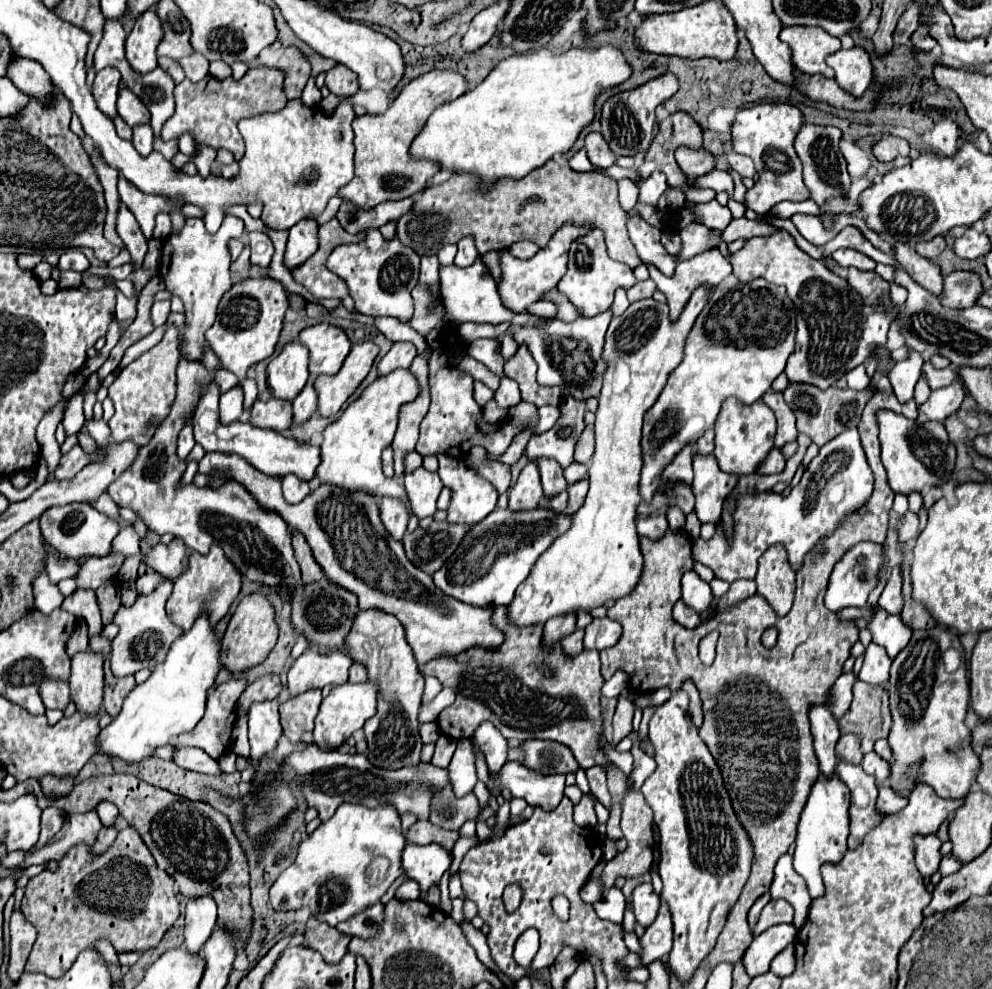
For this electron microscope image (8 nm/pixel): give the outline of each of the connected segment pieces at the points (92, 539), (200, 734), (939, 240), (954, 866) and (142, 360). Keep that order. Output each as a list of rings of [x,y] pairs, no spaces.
[[[74,502],[74,504],[66,504],[66,506],[48,508],[40,518],[40,530],[52,548],[56,548],[58,552],[62,552],[70,558],[82,558],[82,556],[100,556],[102,558],[112,552],[112,540],[120,532],[120,524],[116,518],[100,514],[86,502]]]
[[[232,678],[208,696],[206,714],[194,730],[178,736],[178,744],[204,750],[208,756],[218,758],[230,748],[230,726],[236,720],[236,702],[246,690],[246,678]]]
[[[936,236],[936,238],[928,240],[928,242],[920,242],[920,244],[916,244],[916,252],[918,252],[920,256],[928,258],[928,260],[936,260],[938,254],[940,254],[944,248],[946,248],[946,242],[944,242],[942,236]]]
[[[944,856],[944,858],[942,858],[942,864],[940,864],[940,872],[942,872],[942,876],[948,876],[948,874],[958,872],[960,866],[962,866],[962,864],[960,864],[954,856]]]
[[[170,326],[158,346],[138,356],[132,364],[120,370],[114,384],[108,388],[108,396],[114,402],[114,416],[108,422],[112,430],[112,442],[130,440],[136,446],[144,446],[152,440],[160,422],[170,414],[170,406],[176,398],[176,366],[180,360],[178,352],[178,328]]]

